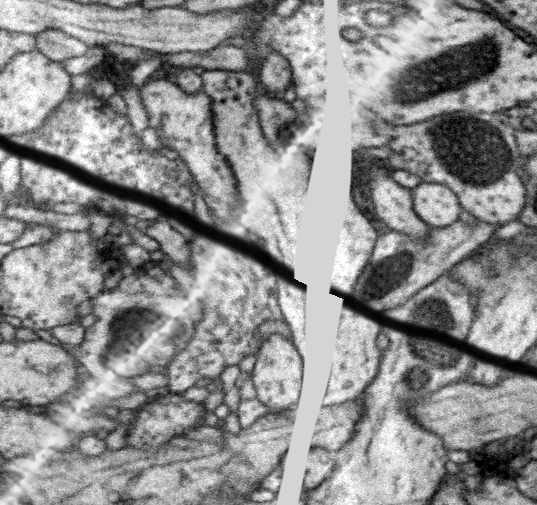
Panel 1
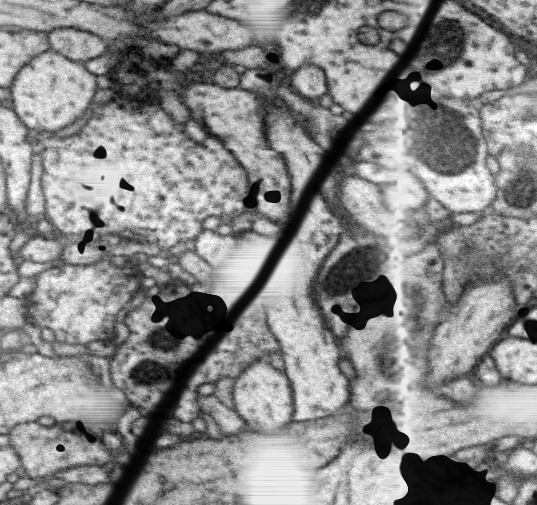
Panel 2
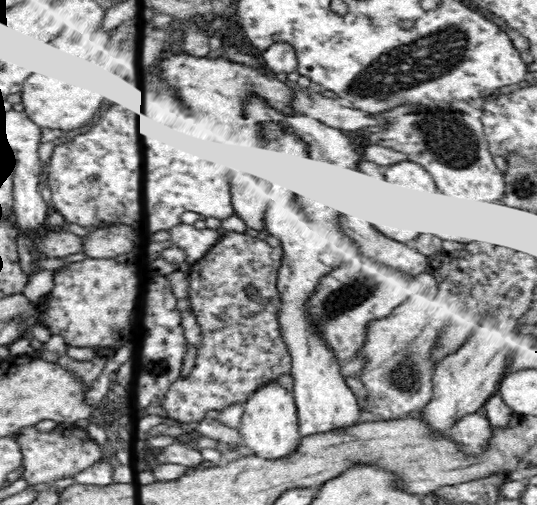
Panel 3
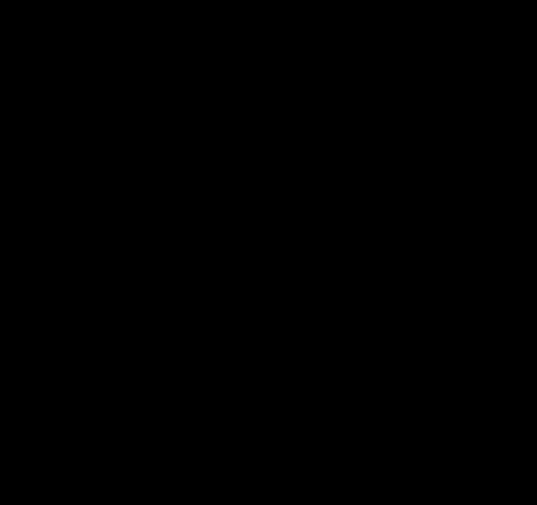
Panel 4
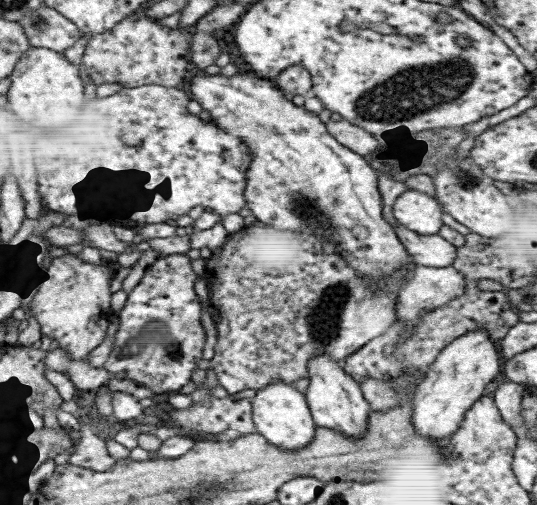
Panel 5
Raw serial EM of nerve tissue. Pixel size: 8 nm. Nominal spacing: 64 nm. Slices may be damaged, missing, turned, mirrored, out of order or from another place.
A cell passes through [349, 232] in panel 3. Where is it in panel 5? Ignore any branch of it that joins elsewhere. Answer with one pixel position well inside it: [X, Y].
[431, 250]

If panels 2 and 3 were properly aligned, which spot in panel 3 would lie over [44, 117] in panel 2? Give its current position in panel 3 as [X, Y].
[54, 115]

